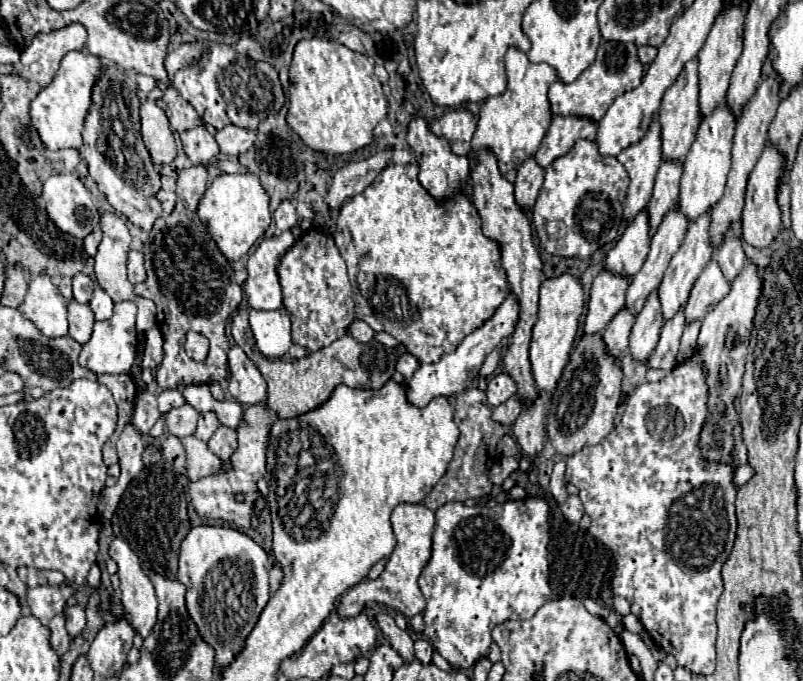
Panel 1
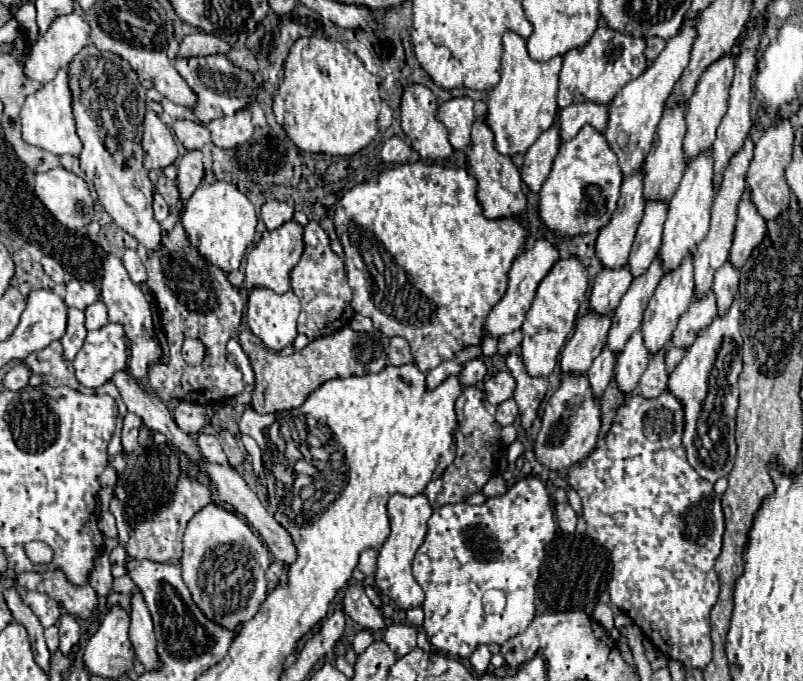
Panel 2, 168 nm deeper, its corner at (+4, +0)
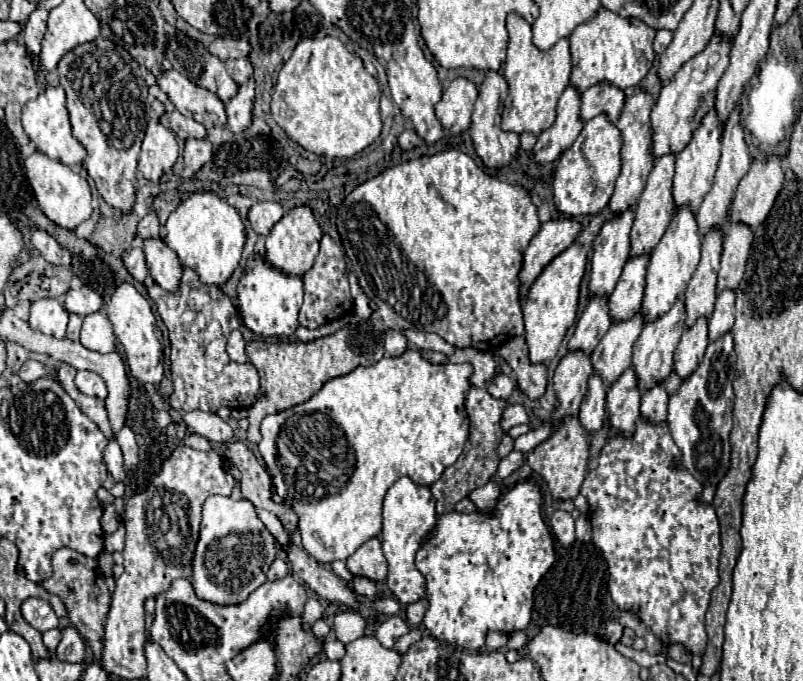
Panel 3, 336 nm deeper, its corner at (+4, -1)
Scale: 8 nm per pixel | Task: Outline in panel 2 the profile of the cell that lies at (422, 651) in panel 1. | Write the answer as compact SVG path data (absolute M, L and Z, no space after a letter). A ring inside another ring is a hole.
M390 625L384 633L384 641L398 655L406 655L416 647L416 629L408 625Z

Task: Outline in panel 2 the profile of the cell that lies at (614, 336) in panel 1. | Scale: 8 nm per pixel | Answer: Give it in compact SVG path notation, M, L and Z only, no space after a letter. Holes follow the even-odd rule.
M604 345L604 349L596 357L596 361L592 363L592 369L588 369L588 373L586 373L596 397L602 397L604 389L608 387L610 379L614 377L614 363L616 363L616 353L610 351L608 345Z

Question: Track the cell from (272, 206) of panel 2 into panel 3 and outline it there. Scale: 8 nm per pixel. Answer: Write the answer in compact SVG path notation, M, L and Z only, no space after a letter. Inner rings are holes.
M256 202L248 210L248 222L260 236L268 236L272 226L284 216L284 208L278 202Z

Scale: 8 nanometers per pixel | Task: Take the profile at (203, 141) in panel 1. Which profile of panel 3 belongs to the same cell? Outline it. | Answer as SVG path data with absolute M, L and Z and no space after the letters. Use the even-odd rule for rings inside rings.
M174 110L170 114L170 130L182 138L182 140L188 140L188 138L206 138L206 130L200 122L192 120L192 118L186 118L182 116L178 110Z

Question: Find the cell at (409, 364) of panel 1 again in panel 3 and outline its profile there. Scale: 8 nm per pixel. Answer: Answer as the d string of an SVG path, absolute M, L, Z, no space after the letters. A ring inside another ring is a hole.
M388 330L384 336L384 348L386 348L386 356L400 356L408 348L408 340L402 332Z

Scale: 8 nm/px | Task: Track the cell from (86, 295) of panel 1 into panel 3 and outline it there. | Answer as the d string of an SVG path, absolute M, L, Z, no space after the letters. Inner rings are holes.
M82 286L78 290L70 290L66 294L66 300L64 300L64 306L68 312L74 312L78 316L88 316L92 312L98 312L102 308L104 300L100 294L96 294L94 290L90 290L88 286Z

